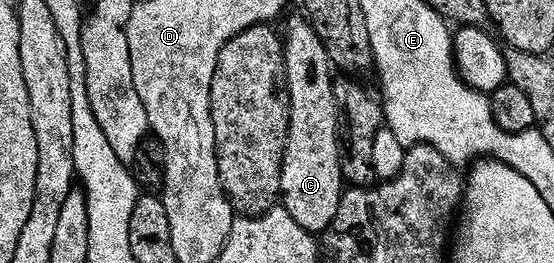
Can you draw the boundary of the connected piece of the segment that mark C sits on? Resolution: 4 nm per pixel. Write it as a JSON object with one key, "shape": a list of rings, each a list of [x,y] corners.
{"shape":[[[298,17],[288,20],[283,43],[283,63],[287,69],[287,95],[291,101],[291,119],[281,168],[281,206],[289,212],[289,216],[293,216],[293,220],[297,220],[297,224],[301,224],[301,228],[305,228],[313,236],[319,236],[331,227],[345,189],[339,163],[339,109],[333,96],[333,67],[331,58],[325,52],[325,44],[321,44],[317,32],[306,17]]]}

